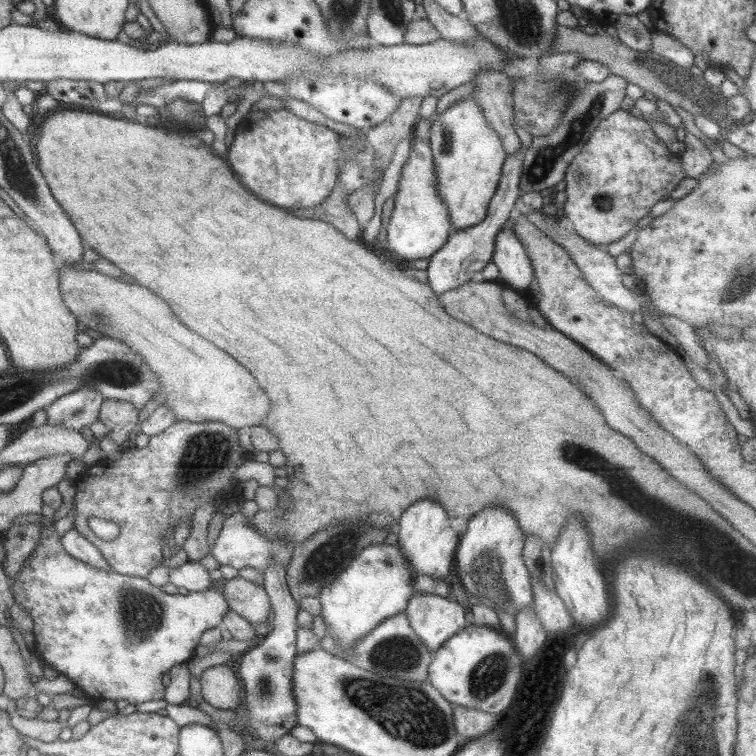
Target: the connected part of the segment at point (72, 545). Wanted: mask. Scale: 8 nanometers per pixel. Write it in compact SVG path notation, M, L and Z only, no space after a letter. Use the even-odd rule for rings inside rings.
M74 527L61 537L61 544L66 554L70 554L72 558L76 558L76 560L80 560L80 562L86 564L91 564L96 568L112 570L111 566L106 563L106 559L102 557L100 550L92 545L92 542L89 542L87 538L83 534L80 534L80 531Z

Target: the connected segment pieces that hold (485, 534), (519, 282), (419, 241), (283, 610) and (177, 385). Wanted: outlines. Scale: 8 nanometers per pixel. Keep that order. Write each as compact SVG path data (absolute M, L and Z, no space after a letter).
M488 506L476 512L465 533L460 535L455 554L459 579L468 594L476 596L484 606L497 613L516 614L518 609L533 604L531 574L522 553L525 535L516 518L502 506Z
M511 225L502 227L496 235L491 261L499 268L499 276L505 280L506 286L512 289L526 290L535 277L526 245Z
M413 137L413 145L406 162L402 165L394 211L387 228L388 244L394 250L394 259L420 260L438 252L450 236L453 228L448 206L444 206L437 191L437 176L430 141Z
M269 540L272 545L272 560L264 574L264 587L271 600L272 612L275 614L273 628L251 650L244 653L240 664L240 678L244 682L244 702L239 714L248 716L251 730L266 741L276 742L280 737L290 733L297 724L296 703L293 697L292 673L293 662L297 652L296 614L300 605L292 598L287 585L287 570L285 566L293 555L294 544L286 540Z
M59 265L59 287L66 306L76 318L88 328L101 332L123 342L129 349L139 354L146 364L159 376L161 394L168 409L173 411L176 421L207 422L219 421L234 429L261 425L268 417L270 399L266 391L249 370L240 366L230 354L212 346L192 330L188 330L173 310L164 304L162 298L156 298L148 288L138 283L124 282L121 277L112 277L92 270L77 269Z

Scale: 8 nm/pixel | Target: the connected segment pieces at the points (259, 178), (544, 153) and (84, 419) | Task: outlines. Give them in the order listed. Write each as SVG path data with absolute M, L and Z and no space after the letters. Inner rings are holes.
M288 108L250 109L234 131L226 161L248 190L284 208L314 208L333 191L339 176L341 135L294 115Z
M608 76L602 82L586 83L571 100L561 116L559 127L551 133L533 137L532 144L527 148L520 181L520 192L536 189L544 190L555 186L558 182L565 180L565 174L571 160L580 152L580 149L588 142L593 130L601 120L609 114L620 109L620 104L626 96L628 82L621 77Z
M92 387L75 390L46 408L46 424L80 430L99 420L104 401L103 394Z

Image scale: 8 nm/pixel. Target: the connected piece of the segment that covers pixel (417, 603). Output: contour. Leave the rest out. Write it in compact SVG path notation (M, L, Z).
M415 591L405 612L416 634L433 654L468 624L464 608L452 596Z

